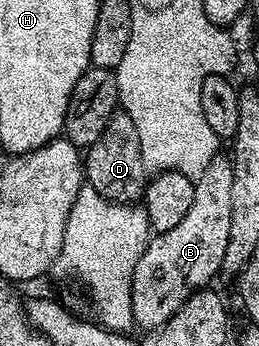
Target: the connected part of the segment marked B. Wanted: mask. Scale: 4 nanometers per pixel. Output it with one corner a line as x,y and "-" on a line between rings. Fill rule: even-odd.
218,153
210,161
210,165
203,174
194,180
194,202
182,222
174,225
174,229
153,234
148,240
146,249
134,265
132,278
132,322
138,328
152,327
159,329
168,323
195,291
207,288
208,283
217,274
221,274
226,257
226,245
230,241
230,216
234,210
231,200
234,189
234,169
232,160
227,154

